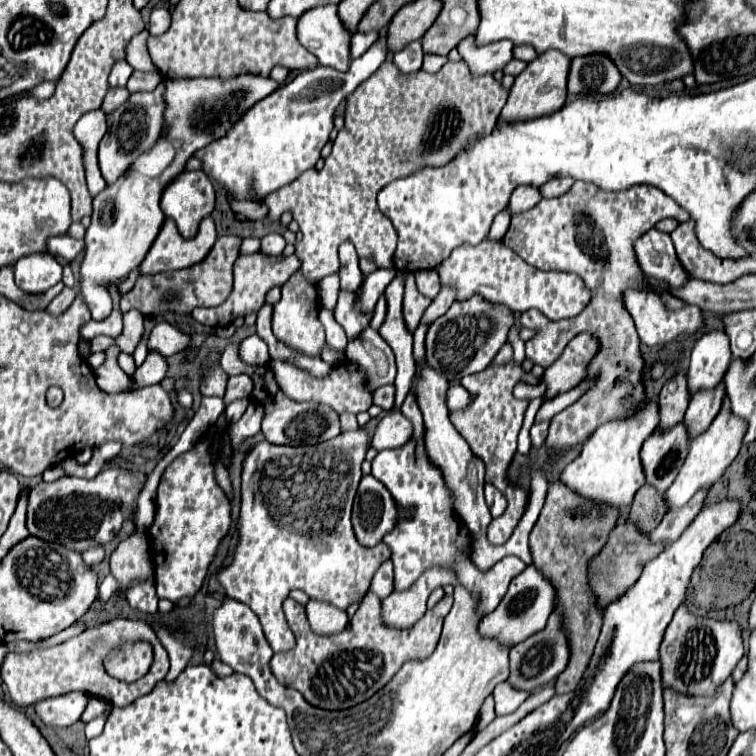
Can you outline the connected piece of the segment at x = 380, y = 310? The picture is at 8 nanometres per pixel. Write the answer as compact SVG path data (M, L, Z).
M381 296L375 310L373 310L373 316L371 316L371 328L373 330L381 328L383 320L385 320L385 314L387 314L387 300L385 300L385 296Z

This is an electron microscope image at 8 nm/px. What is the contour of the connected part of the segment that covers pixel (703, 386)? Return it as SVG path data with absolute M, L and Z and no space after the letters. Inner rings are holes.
M715 330L703 334L691 350L691 366L687 372L689 394L699 390L711 390L723 382L733 354L725 332Z

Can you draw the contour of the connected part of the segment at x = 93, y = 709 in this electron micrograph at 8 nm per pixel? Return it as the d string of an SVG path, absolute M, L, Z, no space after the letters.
M91 696L87 708L85 708L83 716L81 716L81 720L83 720L83 722L89 722L89 720L93 720L93 718L97 718L97 716L103 716L109 708L113 708L113 704L109 704L109 702L105 702L105 700L99 700L99 698Z

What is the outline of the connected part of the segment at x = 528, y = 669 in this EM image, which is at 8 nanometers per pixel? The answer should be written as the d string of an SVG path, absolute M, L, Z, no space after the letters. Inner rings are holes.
M555 610L549 620L547 620L547 626L529 636L527 640L515 644L509 652L509 678L507 682L511 686L515 686L517 690L527 690L527 692L533 692L533 690L539 690L541 686L553 682L561 672L563 668L567 666L569 662L569 646L567 646L567 640L561 632L561 616L559 612Z

